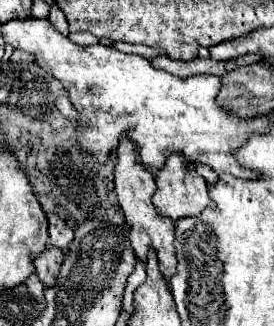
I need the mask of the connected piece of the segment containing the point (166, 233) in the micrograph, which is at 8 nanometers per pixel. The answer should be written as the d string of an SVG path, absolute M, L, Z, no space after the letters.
M124 135L120 139L116 155L118 155L118 159L116 159L116 165L114 165L114 193L118 197L118 203L120 203L122 211L124 211L124 215L126 215L126 223L130 225L132 249L134 249L136 257L146 261L146 253L148 253L150 245L156 247L158 261L160 261L160 271L168 279L176 271L176 255L174 255L174 245L172 245L172 241L174 241L174 221L160 215L156 211L156 207L152 205L150 199L152 199L154 189L156 189L154 175L140 161L140 155L138 155L138 149L136 149L134 141Z

